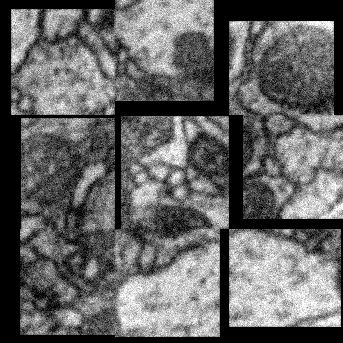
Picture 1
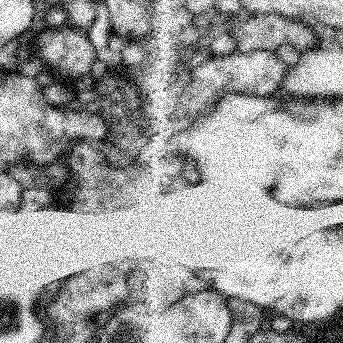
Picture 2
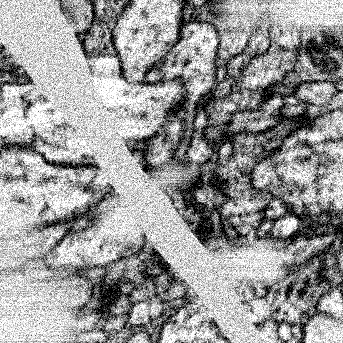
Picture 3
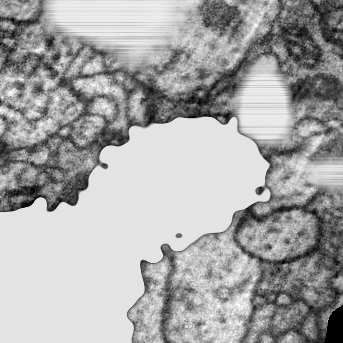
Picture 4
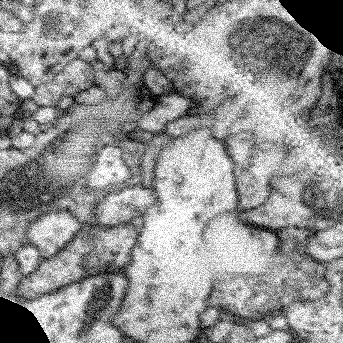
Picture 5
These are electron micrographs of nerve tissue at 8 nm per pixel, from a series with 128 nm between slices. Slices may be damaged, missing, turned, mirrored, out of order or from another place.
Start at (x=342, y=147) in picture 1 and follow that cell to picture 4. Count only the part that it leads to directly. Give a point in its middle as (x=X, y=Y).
(x=291, y=180)

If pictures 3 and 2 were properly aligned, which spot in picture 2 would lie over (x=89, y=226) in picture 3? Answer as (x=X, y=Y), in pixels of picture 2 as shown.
(x=240, y=97)

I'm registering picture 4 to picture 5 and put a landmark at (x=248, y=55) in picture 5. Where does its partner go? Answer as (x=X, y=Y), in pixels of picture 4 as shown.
(x=204, y=31)

